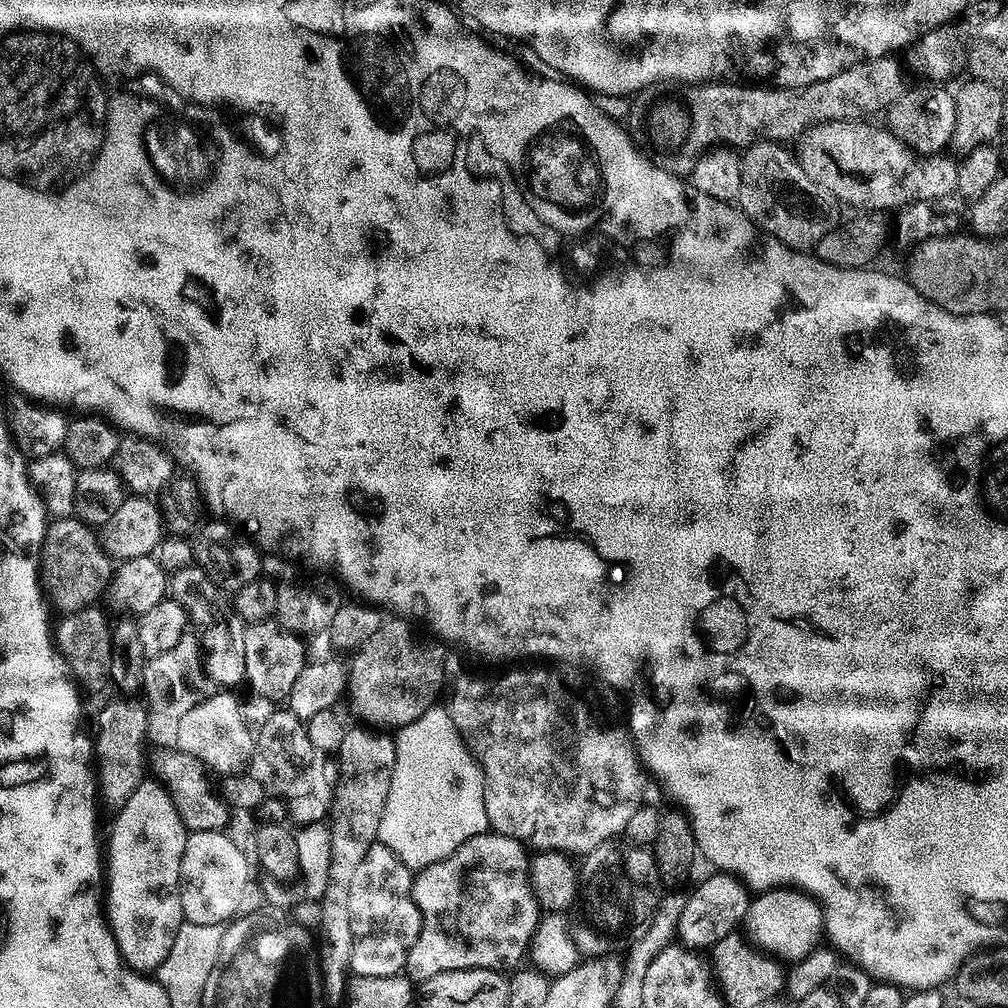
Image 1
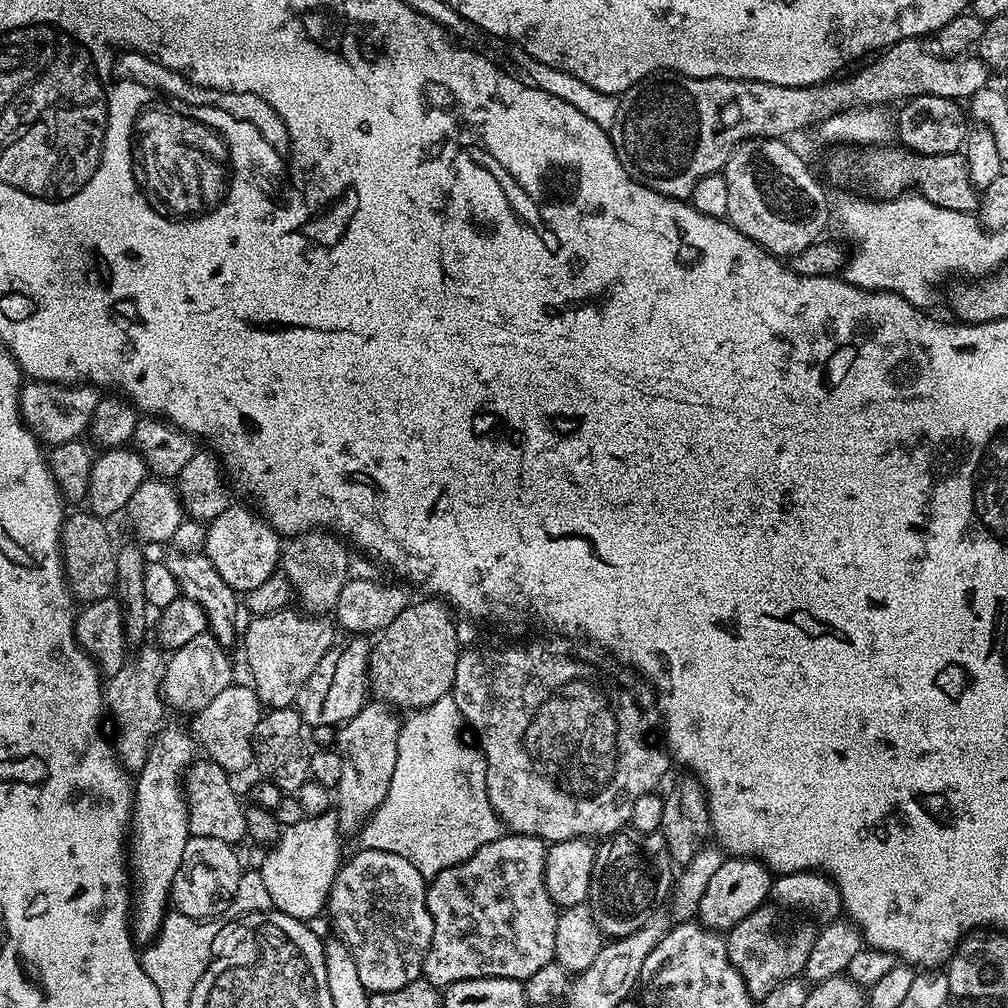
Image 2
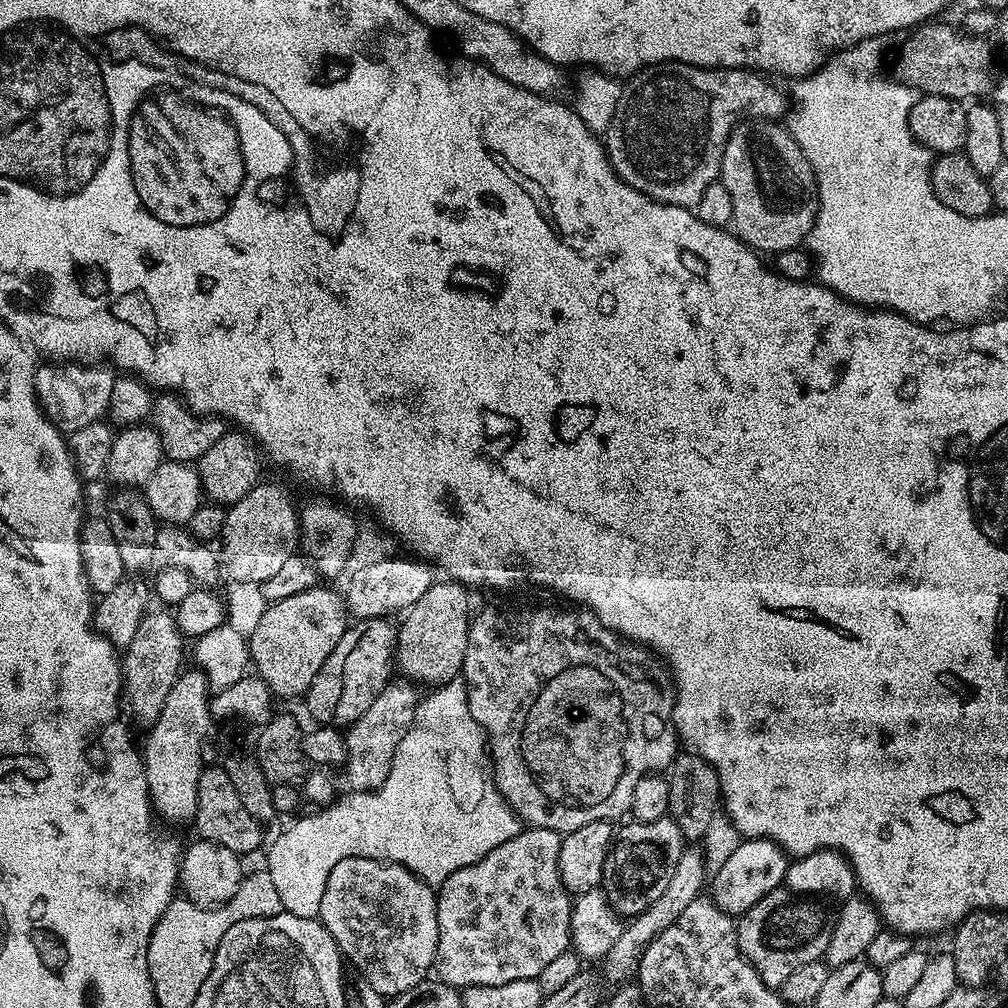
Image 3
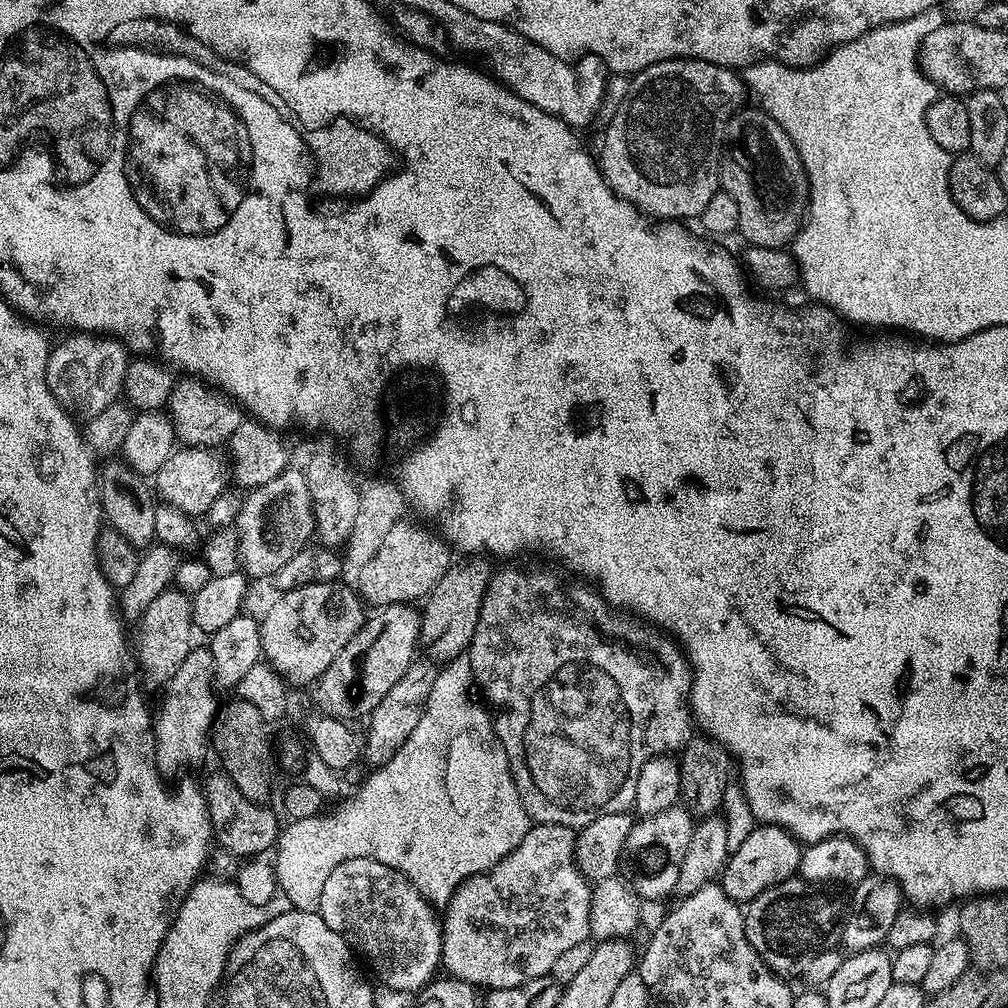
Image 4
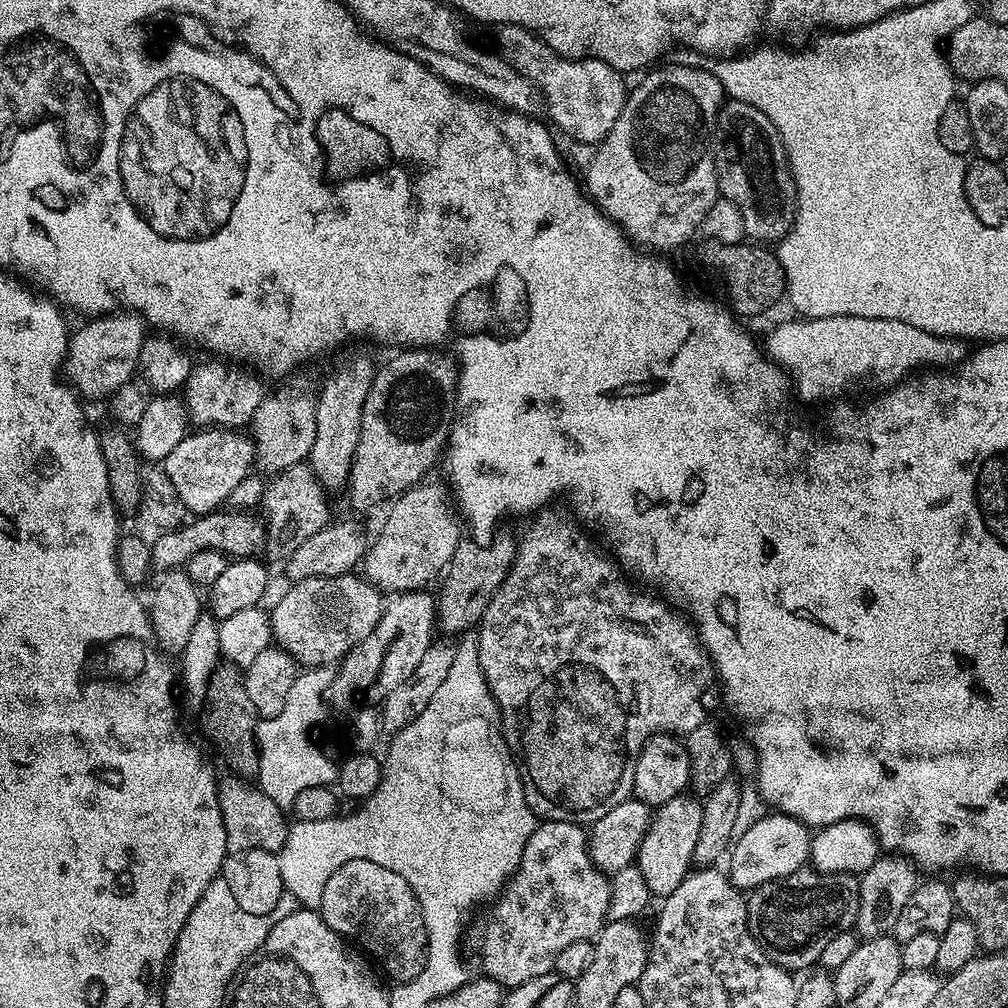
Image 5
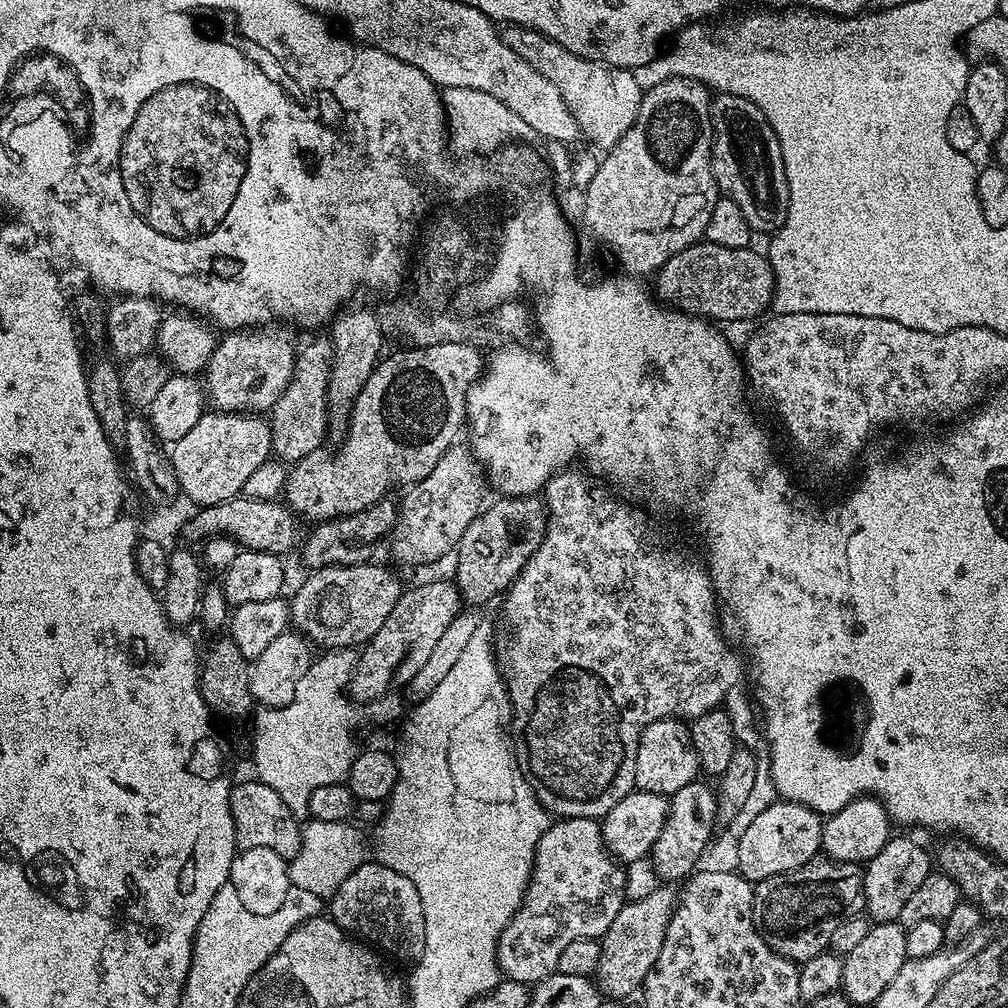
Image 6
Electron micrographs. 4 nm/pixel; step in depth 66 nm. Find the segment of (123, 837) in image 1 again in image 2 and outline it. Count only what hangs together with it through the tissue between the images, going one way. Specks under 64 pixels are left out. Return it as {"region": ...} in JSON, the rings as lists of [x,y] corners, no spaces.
{"region":[[[163,727],[153,740],[146,762],[137,772],[133,789],[133,817],[130,821],[130,839],[128,842],[128,861],[132,869],[134,893],[132,896],[132,915],[130,932],[140,944],[151,943],[160,931],[161,922],[167,913],[166,900],[170,898],[173,879],[181,866],[182,853],[188,841],[188,804],[185,802],[182,775],[196,758],[198,746],[195,737],[184,727]]]}

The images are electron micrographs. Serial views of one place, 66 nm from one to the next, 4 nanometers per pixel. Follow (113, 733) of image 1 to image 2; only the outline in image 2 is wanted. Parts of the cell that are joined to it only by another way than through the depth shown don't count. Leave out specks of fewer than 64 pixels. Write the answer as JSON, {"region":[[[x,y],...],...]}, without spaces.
{"region":[[[155,643],[147,644],[140,646],[145,648],[138,649],[133,656],[131,653],[130,658],[125,659],[118,674],[107,677],[106,687],[102,692],[110,709],[110,720],[112,716],[113,722],[116,723],[116,736],[114,735],[116,754],[120,757],[121,765],[132,774],[139,772],[146,762],[148,751],[151,750],[160,725],[165,723],[166,705],[160,687],[164,681],[166,656]]]}

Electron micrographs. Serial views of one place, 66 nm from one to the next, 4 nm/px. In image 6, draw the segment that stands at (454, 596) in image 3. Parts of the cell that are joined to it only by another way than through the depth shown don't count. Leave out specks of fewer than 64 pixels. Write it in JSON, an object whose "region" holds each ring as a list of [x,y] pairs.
{"region":[[[536,494],[496,498],[492,505],[488,504],[481,510],[466,527],[460,543],[454,549],[454,557],[456,556],[454,583],[460,592],[461,601],[468,606],[480,606],[476,604],[484,604],[487,600],[494,599],[496,595],[497,599],[501,594],[507,592],[509,586],[514,582],[514,578],[518,578],[522,566],[526,566],[526,562],[530,560],[530,554],[534,554],[534,550],[538,550],[538,546],[546,534],[547,525],[547,507],[543,499]]]}

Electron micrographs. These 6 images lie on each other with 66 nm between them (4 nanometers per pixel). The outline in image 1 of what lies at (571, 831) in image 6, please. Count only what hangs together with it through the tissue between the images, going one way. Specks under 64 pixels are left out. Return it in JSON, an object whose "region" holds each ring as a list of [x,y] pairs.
{"region":[[[495,830],[470,838],[453,856],[419,869],[412,882],[412,896],[424,915],[424,928],[420,941],[412,947],[410,972],[421,976],[424,982],[450,970],[492,968],[495,972],[504,972],[508,968],[519,969],[533,947],[542,921],[542,909],[532,889],[529,849],[519,840],[501,836]]]}

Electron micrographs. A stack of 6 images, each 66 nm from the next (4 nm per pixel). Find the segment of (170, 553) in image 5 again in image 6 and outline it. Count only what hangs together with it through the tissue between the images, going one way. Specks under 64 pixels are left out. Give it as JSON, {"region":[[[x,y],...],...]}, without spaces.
{"region":[[[243,494],[223,500],[217,504],[205,504],[198,507],[194,518],[186,522],[182,531],[183,539],[203,542],[214,536],[228,536],[240,545],[241,549],[249,552],[275,552],[285,554],[301,547],[301,521],[287,503],[279,499],[263,500],[250,498]]]}

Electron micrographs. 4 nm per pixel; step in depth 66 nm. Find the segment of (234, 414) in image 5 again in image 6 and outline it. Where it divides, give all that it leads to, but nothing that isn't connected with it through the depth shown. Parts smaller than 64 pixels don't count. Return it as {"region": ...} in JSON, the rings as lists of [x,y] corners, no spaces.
{"region":[[[257,326],[221,335],[202,373],[207,403],[218,412],[264,414],[271,410],[292,381],[298,348],[292,345],[291,331],[288,326]]]}

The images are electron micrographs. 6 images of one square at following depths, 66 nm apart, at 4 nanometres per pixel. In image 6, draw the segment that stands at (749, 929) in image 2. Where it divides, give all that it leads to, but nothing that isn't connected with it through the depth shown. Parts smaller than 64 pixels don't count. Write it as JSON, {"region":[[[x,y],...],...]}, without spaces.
{"region":[[[823,854],[798,866],[798,870],[755,881],[752,889],[752,921],[758,934],[778,954],[797,962],[825,951],[834,938],[834,929],[864,911],[864,868],[829,860]]]}

